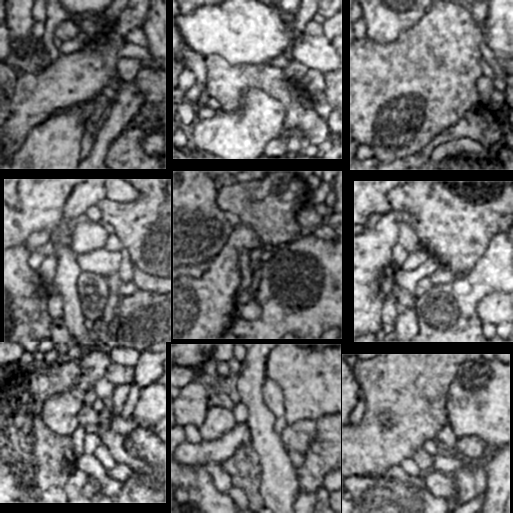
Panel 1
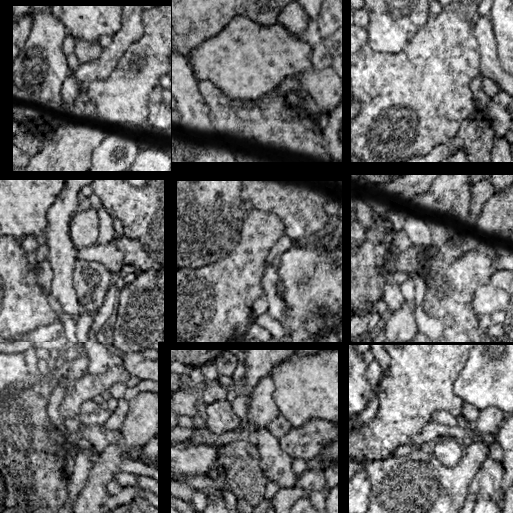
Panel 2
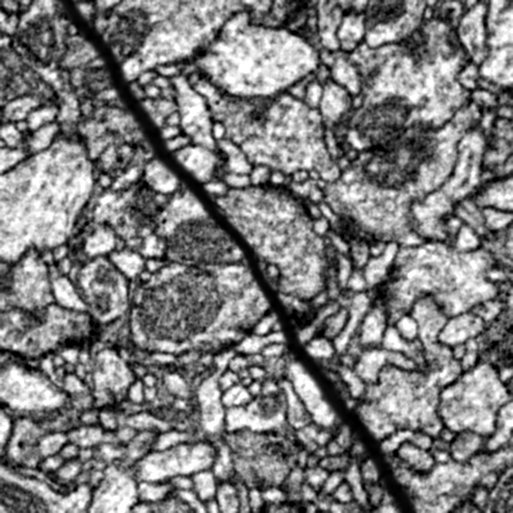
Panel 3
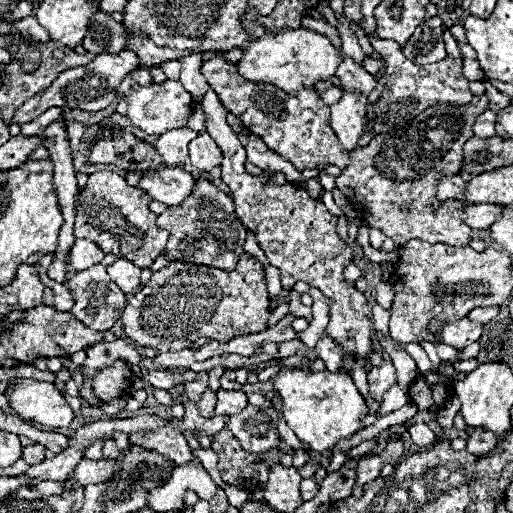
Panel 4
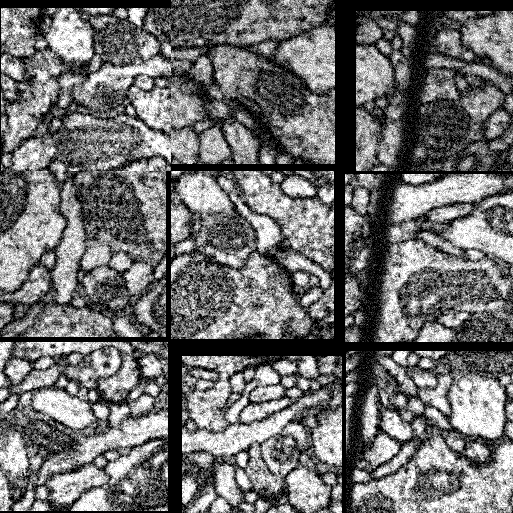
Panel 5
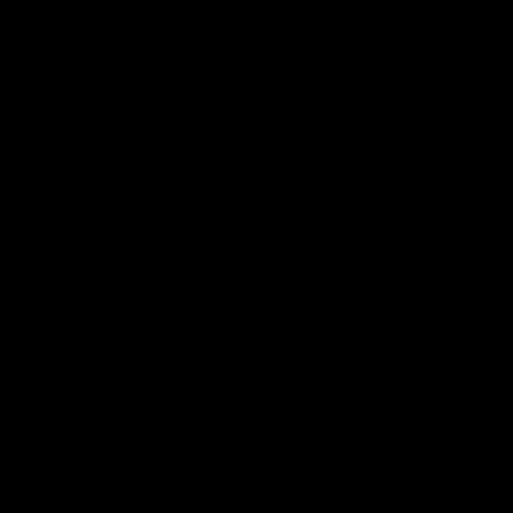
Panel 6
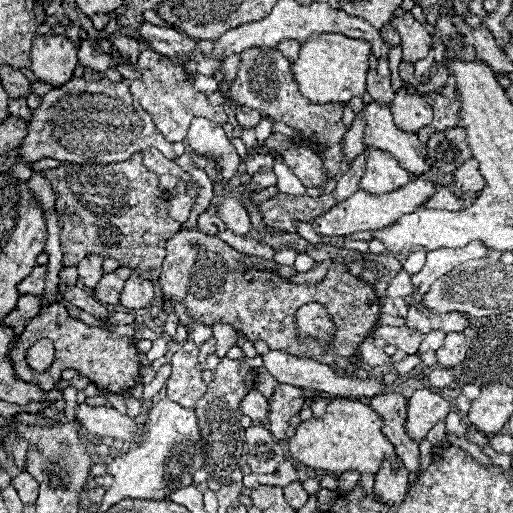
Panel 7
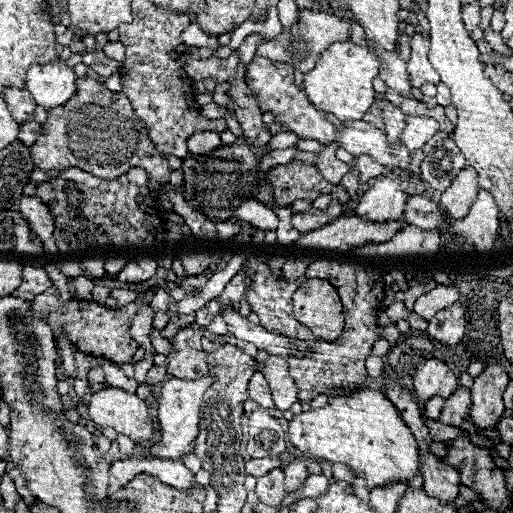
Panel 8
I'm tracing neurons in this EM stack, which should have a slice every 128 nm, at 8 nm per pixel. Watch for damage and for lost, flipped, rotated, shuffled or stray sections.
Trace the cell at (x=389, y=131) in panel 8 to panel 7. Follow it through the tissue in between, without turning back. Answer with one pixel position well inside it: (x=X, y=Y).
(x=380, y=88)

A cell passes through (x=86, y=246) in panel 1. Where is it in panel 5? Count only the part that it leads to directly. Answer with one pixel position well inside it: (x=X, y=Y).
(x=97, y=255)

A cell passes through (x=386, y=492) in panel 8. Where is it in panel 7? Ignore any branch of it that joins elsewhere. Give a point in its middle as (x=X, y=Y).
(x=391, y=486)

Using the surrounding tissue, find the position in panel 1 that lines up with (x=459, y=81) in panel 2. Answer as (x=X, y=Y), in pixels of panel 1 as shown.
(x=464, y=70)

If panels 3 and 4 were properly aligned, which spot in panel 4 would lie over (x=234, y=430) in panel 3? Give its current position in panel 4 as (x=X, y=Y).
(x=220, y=439)

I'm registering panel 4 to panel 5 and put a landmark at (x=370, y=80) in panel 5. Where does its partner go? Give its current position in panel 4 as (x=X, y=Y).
(x=330, y=65)

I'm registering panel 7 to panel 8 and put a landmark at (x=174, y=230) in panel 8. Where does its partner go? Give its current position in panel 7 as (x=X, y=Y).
(x=172, y=201)

